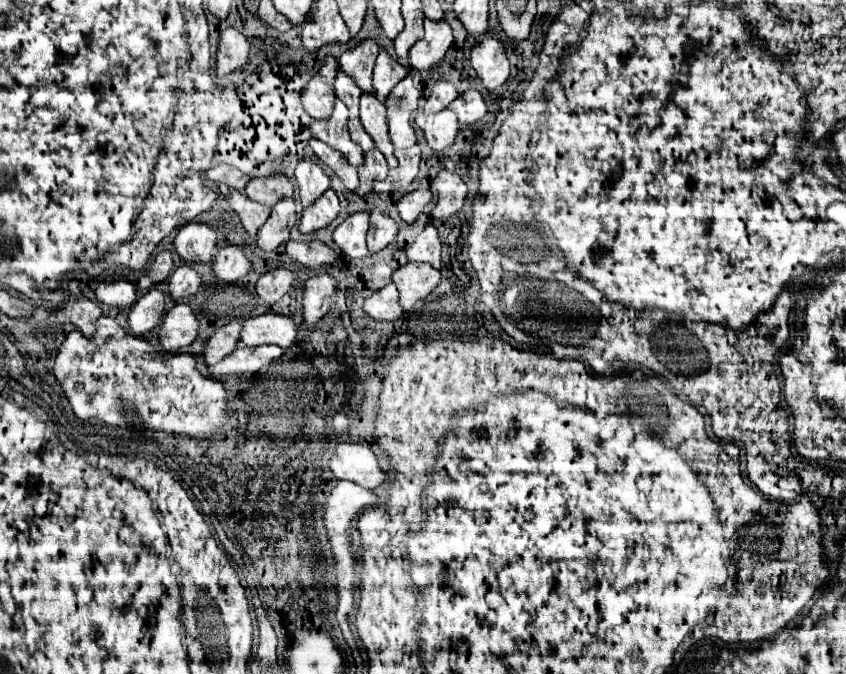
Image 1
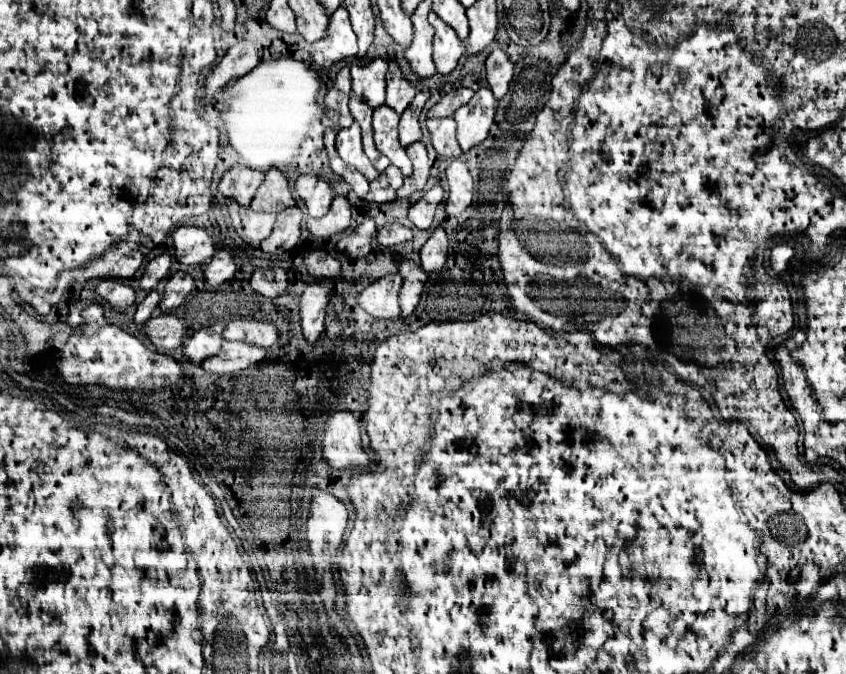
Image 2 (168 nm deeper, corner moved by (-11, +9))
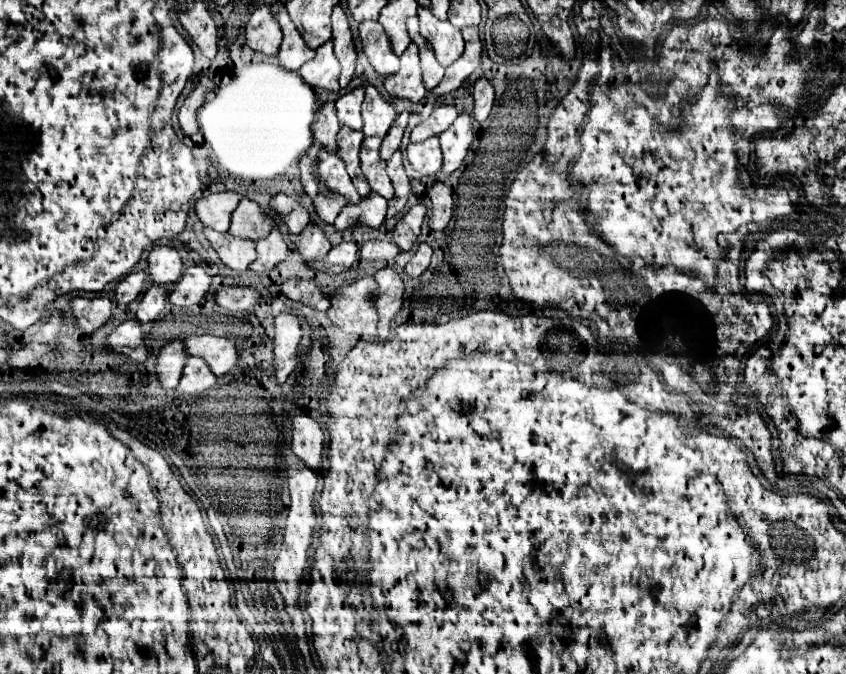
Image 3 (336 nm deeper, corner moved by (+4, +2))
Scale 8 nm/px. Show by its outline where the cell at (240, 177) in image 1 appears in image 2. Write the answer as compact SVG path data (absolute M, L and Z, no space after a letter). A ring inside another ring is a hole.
M235 166L227 174L223 174L219 182L219 192L225 198L235 200L239 206L249 206L257 188L263 184L265 174L259 170L251 170L245 166Z

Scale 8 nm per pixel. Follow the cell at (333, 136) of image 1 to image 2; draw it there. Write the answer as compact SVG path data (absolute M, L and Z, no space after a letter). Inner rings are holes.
M355 122L351 128L347 128L347 130L339 130L335 144L337 144L339 156L341 156L349 166L353 166L357 172L361 172L369 182L379 178L377 170L371 168L371 162L369 162L369 160L365 158L365 154L363 154L361 130L359 130L359 124L357 124L357 122Z

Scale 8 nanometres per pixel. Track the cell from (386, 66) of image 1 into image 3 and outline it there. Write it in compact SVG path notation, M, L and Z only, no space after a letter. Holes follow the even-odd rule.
M366 87L366 99L362 105L364 117L364 135L380 135L384 137L396 119L394 105L380 95L376 87Z

